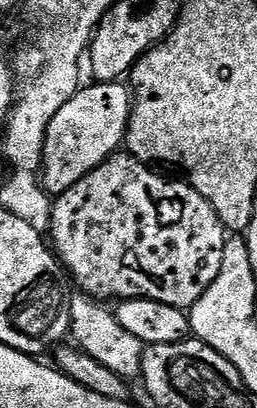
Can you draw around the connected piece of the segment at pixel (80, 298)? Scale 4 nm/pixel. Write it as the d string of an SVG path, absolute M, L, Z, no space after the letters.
M81 290L75 291L70 298L69 339L84 354L88 354L88 358L96 358L100 366L112 370L112 374L116 374L121 380L137 381L142 374L147 345L143 344L140 338L136 338L136 334L124 330L124 326L120 326L117 315L106 308L109 307L103 306L93 296L87 296Z

